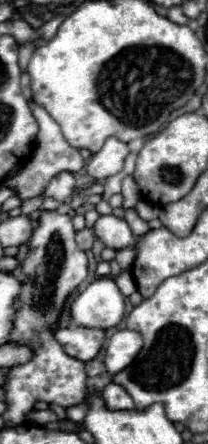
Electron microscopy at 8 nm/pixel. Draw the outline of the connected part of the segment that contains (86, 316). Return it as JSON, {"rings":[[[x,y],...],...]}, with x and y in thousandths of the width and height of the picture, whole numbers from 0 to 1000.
{"rings":[[[548,626],[452,631],[346,685],[346,721],[365,734],[433,739],[548,739],[596,716],[596,662],[558,644]]]}

